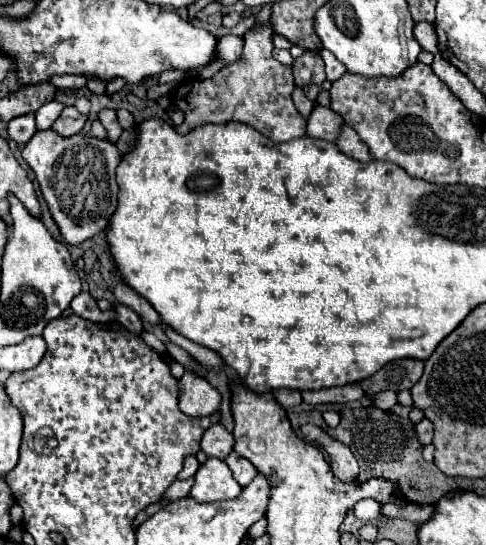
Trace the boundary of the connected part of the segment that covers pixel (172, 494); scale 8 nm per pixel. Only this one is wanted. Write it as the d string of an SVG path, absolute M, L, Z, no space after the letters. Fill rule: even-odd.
M194 477L187 480L176 479L163 494L162 499L167 499L170 501L179 500L189 496L191 488L194 484Z

